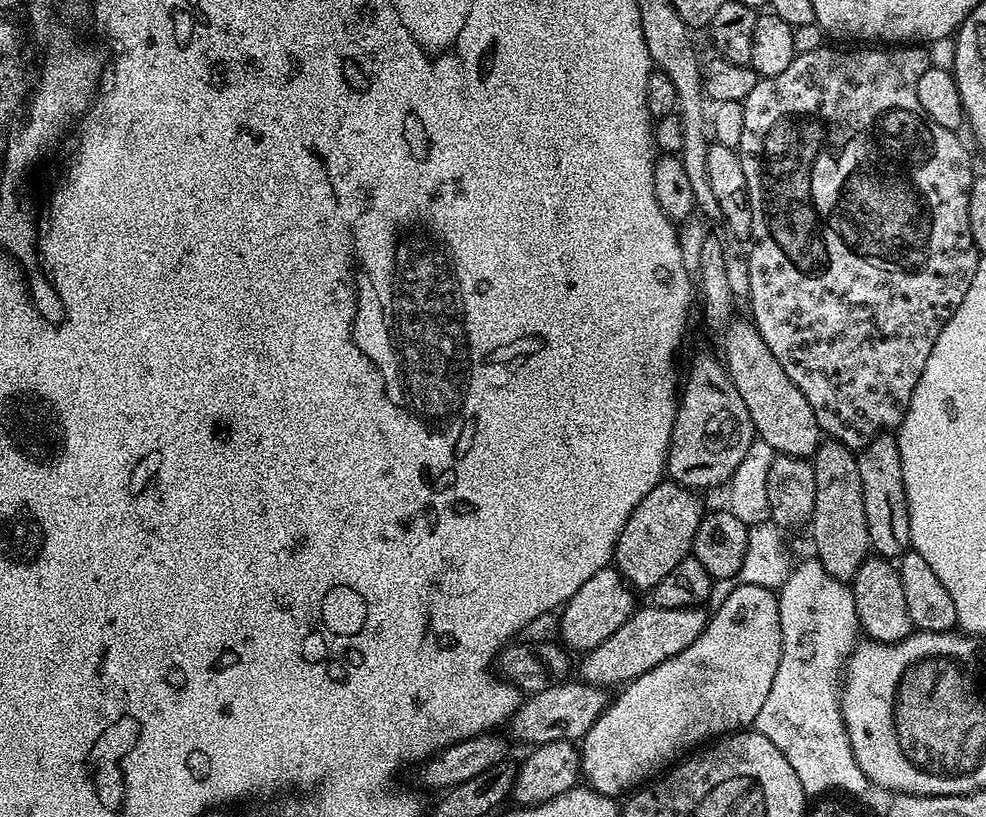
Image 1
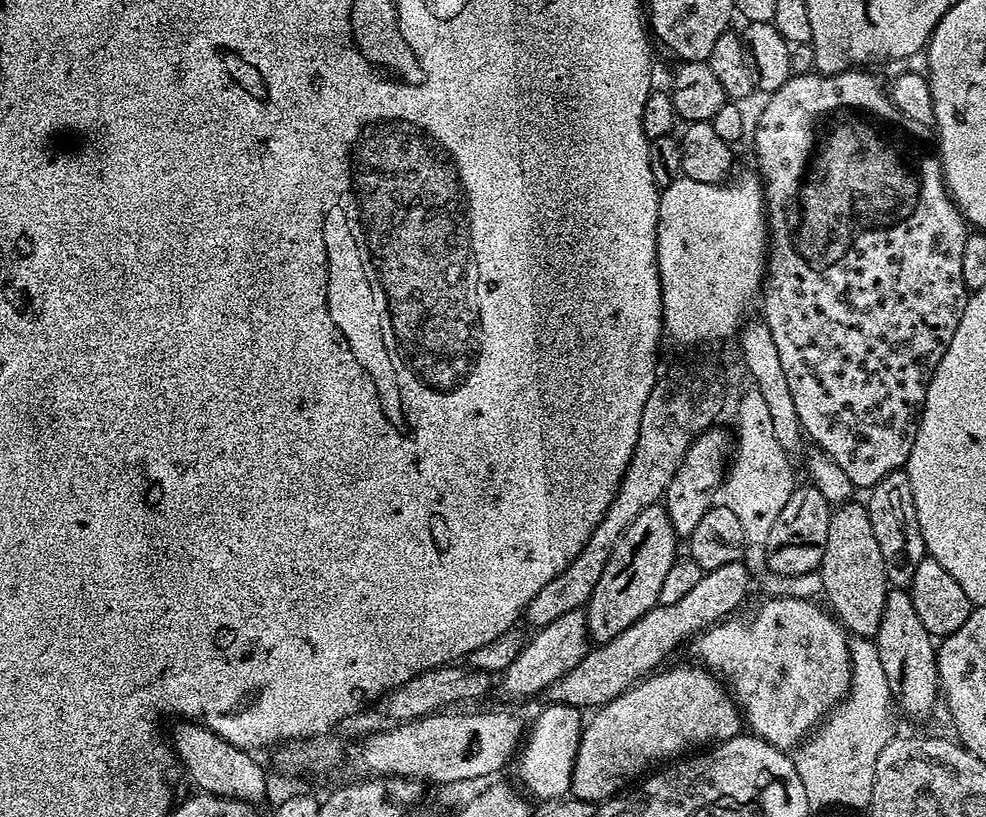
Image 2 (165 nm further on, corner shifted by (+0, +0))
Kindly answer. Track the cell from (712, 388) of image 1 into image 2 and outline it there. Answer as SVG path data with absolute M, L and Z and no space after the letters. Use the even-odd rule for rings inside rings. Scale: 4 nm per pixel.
M720 426L707 428L686 450L670 486L664 491L662 497L662 503L667 508L668 517L672 523L672 531L677 537L692 536L694 526L702 522L702 514L706 514L708 509L713 507L714 493L725 480L726 465L729 460L730 442L728 446L728 436L720 429Z

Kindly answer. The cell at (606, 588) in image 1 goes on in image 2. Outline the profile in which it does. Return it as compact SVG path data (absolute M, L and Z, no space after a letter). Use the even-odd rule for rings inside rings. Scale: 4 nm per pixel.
M575 610L562 614L562 618L554 618L547 626L535 633L536 637L529 639L524 648L510 662L508 669L502 673L498 680L501 688L508 696L534 696L543 693L562 674L566 674L582 662L586 651L586 616L583 611Z

